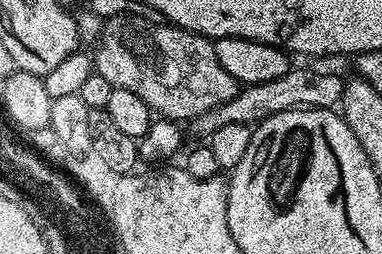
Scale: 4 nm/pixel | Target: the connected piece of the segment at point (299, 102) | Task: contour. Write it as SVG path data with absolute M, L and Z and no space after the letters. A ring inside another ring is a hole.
M291 67L284 78L276 78L263 84L247 84L239 87L238 92L228 102L216 106L198 117L197 127L206 128L207 133L220 130L220 126L229 124L245 124L257 126L272 114L280 114L293 108L328 108L333 109L342 99L344 87L343 77L334 72L317 72L314 68Z

